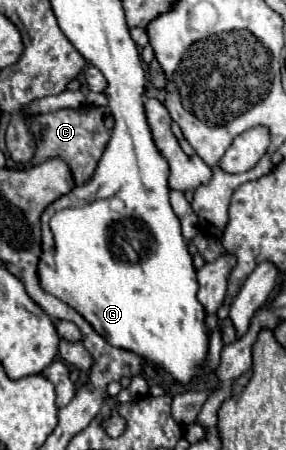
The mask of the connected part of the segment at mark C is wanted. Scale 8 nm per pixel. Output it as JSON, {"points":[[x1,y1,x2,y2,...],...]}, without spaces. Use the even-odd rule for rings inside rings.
{"points":[[81,107,81,109,59,109,47,115,33,115,31,131,37,137,39,149,35,159,27,165,39,165,51,157,63,159,75,179,75,185,83,185,93,177,93,171,103,155,103,149,109,141,109,131,103,125,103,109,101,107]]}

